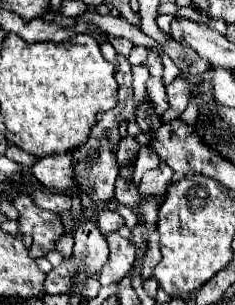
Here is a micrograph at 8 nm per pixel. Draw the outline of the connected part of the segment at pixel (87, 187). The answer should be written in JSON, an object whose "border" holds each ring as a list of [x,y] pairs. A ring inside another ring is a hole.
{"border":[[[117,54],[117,74],[115,74],[117,82],[119,82],[119,102],[113,110],[109,112],[101,112],[99,120],[95,124],[95,128],[91,130],[91,136],[85,144],[81,144],[75,150],[77,156],[77,186],[93,200],[93,202],[107,202],[113,198],[113,188],[115,188],[115,178],[119,174],[119,164],[115,162],[115,152],[117,152],[117,144],[119,144],[119,124],[123,120],[129,120],[133,116],[135,110],[135,102],[133,102],[133,88],[131,88],[131,66],[127,62],[127,58],[123,54]]]}

